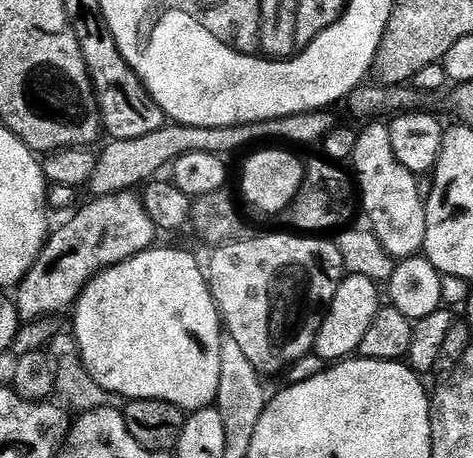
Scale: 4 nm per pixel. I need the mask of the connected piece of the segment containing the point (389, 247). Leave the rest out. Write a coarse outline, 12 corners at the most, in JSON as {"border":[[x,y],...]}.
{"border":[[386,122],[358,132],[349,160],[362,210],[393,259],[423,251],[420,180]]}

